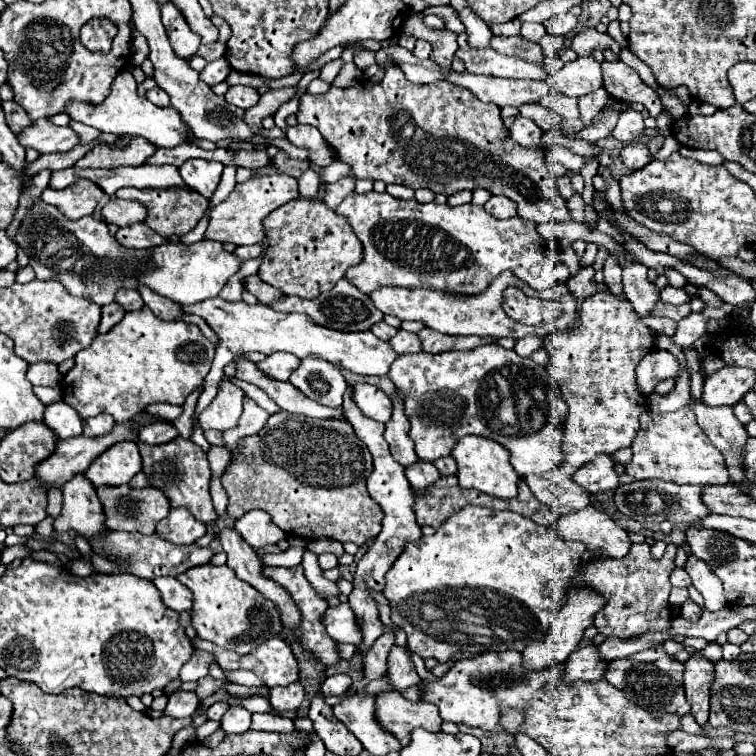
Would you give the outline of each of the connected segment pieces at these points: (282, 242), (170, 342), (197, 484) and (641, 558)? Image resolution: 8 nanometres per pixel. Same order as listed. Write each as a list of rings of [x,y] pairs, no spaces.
[[[297,198],[295,202],[287,202],[285,206],[273,210],[265,218],[265,236],[269,238],[269,248],[259,268],[259,278],[275,288],[279,288],[287,296],[299,298],[317,298],[321,292],[331,290],[347,272],[347,268],[359,264],[363,260],[363,246],[359,238],[349,228],[343,216],[329,210],[323,202],[313,202],[307,198]]]
[[[143,306],[141,310],[127,312],[125,318],[119,324],[115,324],[107,334],[95,336],[91,346],[83,348],[83,352],[77,352],[73,370],[69,370],[63,378],[63,392],[65,392],[63,402],[73,406],[81,418],[107,412],[115,418],[115,422],[133,418],[153,402],[169,402],[183,406],[185,398],[195,388],[203,386],[203,380],[211,370],[213,356],[215,356],[215,344],[199,330],[199,326],[179,320],[165,322],[157,318],[147,306]]]
[[[177,436],[175,440],[163,444],[163,446],[151,446],[141,440],[137,440],[137,446],[139,446],[141,458],[143,458],[143,474],[147,476],[149,486],[161,490],[167,496],[171,508],[185,506],[203,524],[217,520],[217,512],[211,504],[211,494],[209,494],[211,468],[207,462],[207,454],[197,444]]]
[[[643,542],[643,544],[633,544],[631,546],[631,552],[625,556],[625,558],[619,558],[619,560],[615,560],[615,558],[603,558],[603,560],[593,560],[593,562],[587,562],[579,572],[577,572],[577,576],[573,578],[573,584],[569,586],[569,588],[573,588],[573,586],[587,586],[587,588],[593,588],[593,590],[597,590],[605,600],[607,600],[607,604],[605,604],[605,608],[603,610],[599,610],[597,612],[597,616],[595,616],[595,626],[597,626],[597,630],[599,630],[599,634],[603,634],[605,638],[611,638],[611,636],[615,636],[615,638],[631,638],[631,636],[641,636],[641,634],[647,634],[647,632],[665,632],[667,628],[669,628],[669,624],[671,624],[671,606],[669,606],[669,592],[671,592],[671,582],[669,582],[669,574],[671,574],[671,570],[675,568],[675,564],[673,564],[673,560],[675,560],[675,550],[677,550],[677,546],[673,546],[673,544],[669,544],[667,546],[667,550],[665,550],[665,556],[661,558],[661,560],[653,560],[653,556],[651,556],[651,552],[649,552],[649,544],[647,542]]]

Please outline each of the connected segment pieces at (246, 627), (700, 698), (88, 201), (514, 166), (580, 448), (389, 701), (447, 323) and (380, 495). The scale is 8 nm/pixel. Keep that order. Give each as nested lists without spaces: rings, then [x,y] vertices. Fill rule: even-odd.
[[[227,564],[195,566],[179,574],[179,580],[193,592],[191,624],[203,640],[211,640],[217,646],[239,654],[249,654],[255,646],[263,644],[271,636],[277,636],[279,628],[283,628],[279,608],[275,608],[275,604],[271,604],[271,600],[251,584],[239,580]]]
[[[701,652],[691,654],[685,662],[685,692],[691,704],[691,714],[705,726],[709,718],[709,692],[713,684],[713,662],[709,662]]]
[[[81,178],[73,186],[63,188],[63,190],[45,188],[43,194],[41,194],[41,200],[55,206],[69,220],[79,220],[87,214],[93,214],[97,202],[103,196],[105,194],[101,192],[101,188],[97,184],[91,184],[89,180]]]
[[[387,66],[385,78],[379,84],[361,80],[349,88],[331,88],[327,94],[309,94],[305,92],[299,98],[297,122],[315,126],[323,140],[335,150],[337,160],[351,166],[349,176],[383,180],[385,184],[403,184],[413,190],[429,188],[435,194],[455,194],[461,190],[485,188],[491,194],[501,194],[517,202],[517,212],[523,220],[533,220],[543,224],[549,220],[567,222],[571,214],[561,198],[555,178],[545,168],[545,150],[543,148],[523,148],[511,140],[509,130],[505,130],[501,120],[501,110],[495,104],[481,102],[471,90],[447,84],[445,80],[417,86],[405,80],[403,72],[397,66]],[[405,112],[415,124],[415,128],[431,136],[405,136]]]
[[[605,288],[587,296],[573,328],[547,338],[545,348],[549,352],[547,370],[551,378],[557,380],[561,394],[569,404],[563,438],[565,464],[543,476],[525,476],[523,480],[533,496],[549,506],[559,518],[591,504],[589,494],[571,480],[575,470],[597,454],[611,454],[619,448],[631,446],[631,440],[639,430],[639,416],[647,402],[639,396],[635,368],[641,358],[655,348],[655,334],[641,322],[625,296],[615,296]]]
[[[383,692],[377,696],[377,720],[381,726],[389,728],[393,736],[399,738],[401,746],[411,742],[411,732],[415,728],[425,728],[429,732],[441,732],[441,716],[431,702],[411,702],[399,692]]]
[[[503,272],[503,276],[495,278],[493,284],[479,296],[459,296],[459,294],[449,294],[441,290],[427,290],[427,288],[377,288],[369,294],[373,304],[383,312],[397,316],[399,320],[419,320],[425,326],[441,332],[441,334],[451,334],[451,336],[511,336],[515,340],[527,336],[527,334],[537,334],[545,336],[551,332],[549,326],[527,326],[521,322],[515,322],[509,318],[503,310],[503,290],[509,288],[511,284],[517,284],[511,272]]]
[[[347,386],[345,390],[345,400],[343,400],[343,414],[347,416],[347,420],[353,424],[357,436],[367,444],[371,456],[373,456],[373,472],[367,478],[367,490],[371,494],[371,498],[381,504],[385,518],[383,518],[383,528],[377,534],[377,538],[373,540],[373,544],[367,548],[367,552],[363,554],[363,558],[357,562],[357,570],[355,570],[355,578],[353,578],[353,592],[349,594],[349,606],[353,608],[355,616],[357,616],[357,624],[363,630],[363,644],[359,646],[359,654],[365,654],[371,644],[385,632],[383,630],[383,622],[379,620],[379,606],[373,600],[373,592],[383,592],[385,586],[385,574],[389,572],[391,564],[399,558],[399,554],[405,550],[405,546],[409,542],[419,540],[421,528],[415,522],[415,514],[413,514],[413,492],[411,486],[407,486],[407,478],[403,476],[403,466],[391,456],[389,452],[389,444],[383,440],[383,428],[385,424],[379,424],[367,416],[363,416],[363,412],[357,408],[357,404],[353,402],[353,386]]]

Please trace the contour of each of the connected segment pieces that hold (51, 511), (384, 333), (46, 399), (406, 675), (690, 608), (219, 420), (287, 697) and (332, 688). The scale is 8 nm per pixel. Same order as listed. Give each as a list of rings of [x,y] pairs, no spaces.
[[[53,486],[49,490],[49,504],[47,504],[47,514],[57,516],[61,512],[61,486]]]
[[[381,320],[381,322],[377,322],[377,324],[371,328],[371,332],[373,332],[377,338],[381,338],[381,340],[389,340],[391,336],[395,336],[397,328],[393,328],[393,326],[389,326],[389,324],[385,324],[385,322]]]
[[[33,386],[35,396],[43,402],[43,404],[55,404],[63,398],[63,392],[57,388],[47,388],[47,386]]]
[[[393,646],[387,658],[387,682],[391,684],[393,690],[407,690],[411,686],[417,686],[421,680],[413,680],[413,662],[409,660],[409,652],[405,648]]]
[[[685,600],[685,604],[681,606],[681,616],[683,616],[685,620],[691,620],[691,622],[699,620],[699,616],[701,616],[699,604],[695,604],[693,600]]]
[[[225,380],[215,400],[197,418],[203,430],[225,432],[237,426],[241,412],[243,412],[243,390],[233,382]]]
[[[293,682],[289,686],[275,686],[269,688],[269,702],[275,710],[297,710],[303,700],[303,686],[301,682]]]
[[[335,674],[335,676],[327,676],[321,684],[321,694],[323,696],[343,696],[347,692],[347,688],[351,686],[351,676],[347,674]]]

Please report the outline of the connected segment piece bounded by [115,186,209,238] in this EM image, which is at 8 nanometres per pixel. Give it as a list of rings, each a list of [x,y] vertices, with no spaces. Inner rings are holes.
[[[171,186],[171,188],[121,188],[115,196],[127,198],[127,200],[137,200],[147,208],[147,218],[145,224],[151,226],[157,234],[163,238],[169,236],[181,236],[197,226],[197,222],[203,218],[209,200],[199,196],[197,192],[191,192],[187,186]]]

